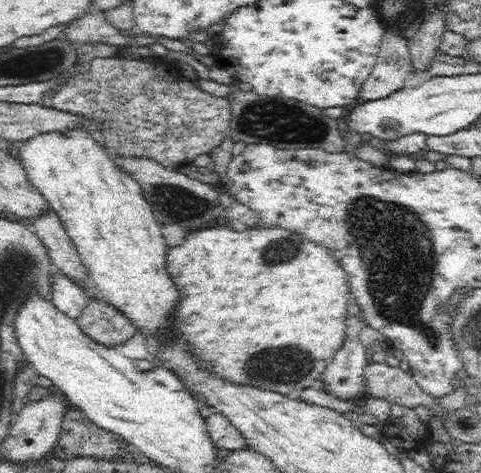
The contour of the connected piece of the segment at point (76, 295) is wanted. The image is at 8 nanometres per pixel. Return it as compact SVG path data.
M59 272L52 276L50 282L52 303L67 316L79 320L81 313L89 301L83 285Z

